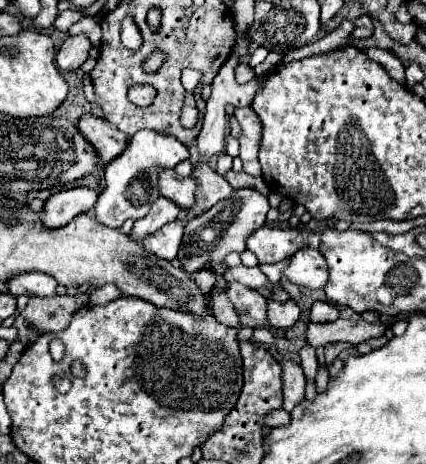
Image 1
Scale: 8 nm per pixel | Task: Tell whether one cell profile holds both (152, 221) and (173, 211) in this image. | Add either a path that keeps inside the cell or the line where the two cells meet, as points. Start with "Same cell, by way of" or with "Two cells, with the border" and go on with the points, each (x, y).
Same cell, by way of (162, 216)

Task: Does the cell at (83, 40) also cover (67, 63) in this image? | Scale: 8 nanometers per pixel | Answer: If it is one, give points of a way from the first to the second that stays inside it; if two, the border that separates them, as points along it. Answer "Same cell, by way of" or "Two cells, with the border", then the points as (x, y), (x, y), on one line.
Same cell, by way of (74, 52)

